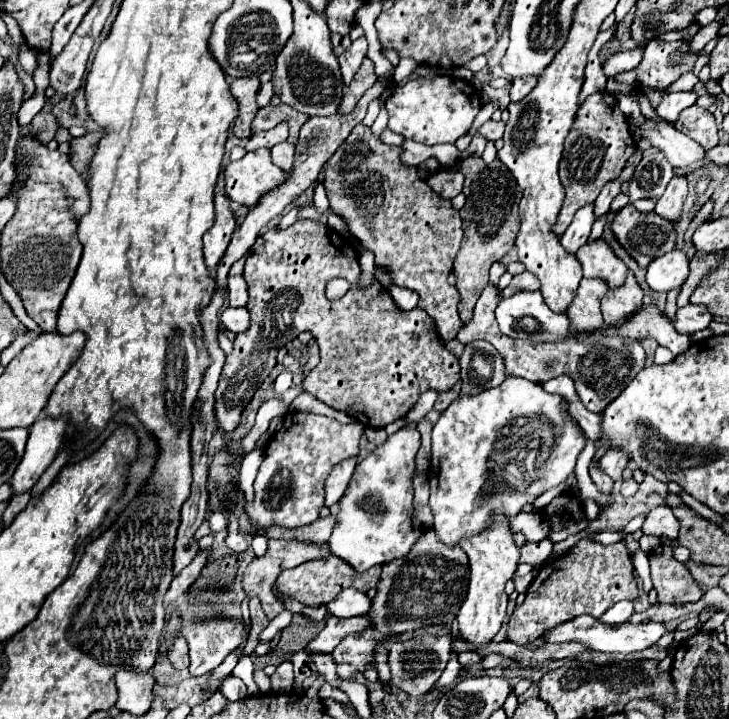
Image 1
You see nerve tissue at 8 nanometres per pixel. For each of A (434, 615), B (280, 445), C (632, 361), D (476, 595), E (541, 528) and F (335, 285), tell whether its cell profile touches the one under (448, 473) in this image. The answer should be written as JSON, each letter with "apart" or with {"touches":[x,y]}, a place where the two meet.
{"A":{"touches":[441,540]},"B":"apart","C":{"touches":[525,377]},"D":{"touches":[484,529]},"E":{"touches":[516,515]},"F":"apart"}

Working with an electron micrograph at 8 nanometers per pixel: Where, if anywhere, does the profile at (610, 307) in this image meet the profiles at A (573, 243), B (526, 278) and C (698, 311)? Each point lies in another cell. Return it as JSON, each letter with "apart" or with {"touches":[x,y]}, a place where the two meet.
{"A":"apart","B":"apart","C":"apart"}

